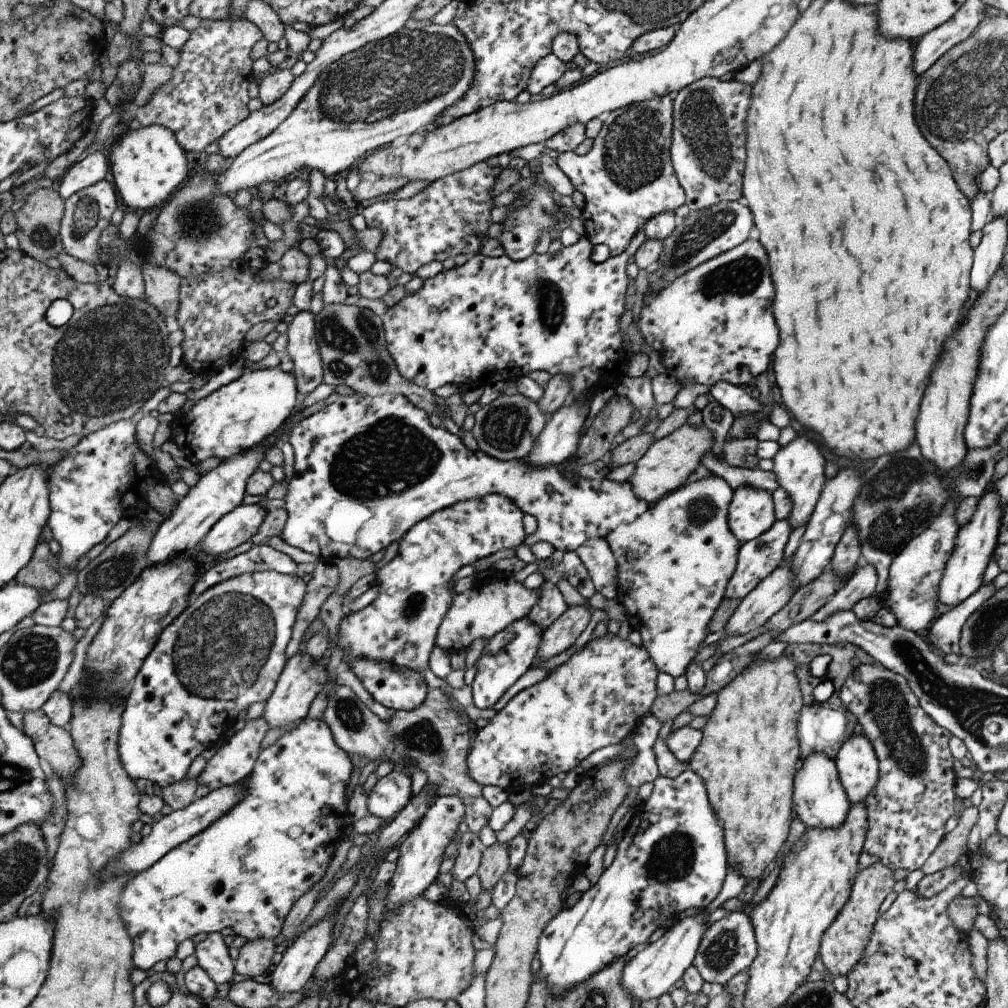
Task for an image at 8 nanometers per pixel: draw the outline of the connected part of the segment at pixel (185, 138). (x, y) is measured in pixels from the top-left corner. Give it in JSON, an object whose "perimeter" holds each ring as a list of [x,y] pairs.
{"perimeter":[[[247,18],[227,22],[204,19],[201,27],[190,31],[189,40],[178,50],[180,59],[174,77],[158,90],[149,104],[134,107],[130,126],[133,129],[165,126],[178,136],[187,152],[207,151],[209,144],[219,141],[252,113],[249,86],[257,76],[251,50],[263,38],[263,29]]]}

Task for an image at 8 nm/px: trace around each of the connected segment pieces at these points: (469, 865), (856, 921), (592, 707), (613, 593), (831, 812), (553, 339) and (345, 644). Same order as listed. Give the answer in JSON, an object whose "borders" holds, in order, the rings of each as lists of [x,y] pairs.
{"borders":[[[[466,827],[463,830],[456,865],[452,872],[453,878],[465,882],[473,874],[478,874],[481,850],[483,850],[483,844],[479,841],[479,834]]],[[[881,863],[870,864],[867,868],[856,872],[848,899],[823,932],[820,940],[819,958],[833,976],[845,975],[862,958],[877,918],[877,910],[885,900],[885,896],[892,891],[893,884],[895,884],[893,872]]],[[[608,632],[603,637],[590,639],[567,661],[549,670],[542,680],[515,694],[478,730],[468,756],[469,776],[480,785],[493,785],[509,794],[509,790],[521,788],[523,782],[545,782],[550,776],[575,768],[593,751],[619,744],[640,718],[649,713],[656,697],[657,673],[642,645],[636,646]]],[[[589,539],[580,544],[575,554],[583,563],[596,592],[607,600],[617,596],[617,563],[605,539]]],[[[821,751],[799,758],[793,775],[791,810],[792,816],[809,828],[838,827],[848,813],[850,802],[838,779],[834,759]]],[[[638,230],[631,240],[627,248],[618,255],[609,255],[606,260],[600,263],[591,261],[592,244],[587,237],[581,235],[569,246],[561,247],[555,255],[550,256],[547,253],[538,255],[534,253],[526,259],[520,261],[512,261],[510,257],[504,254],[498,257],[486,257],[475,254],[469,256],[466,263],[457,266],[454,265],[450,269],[442,269],[434,277],[424,280],[422,287],[413,294],[405,295],[396,305],[393,305],[383,315],[384,329],[386,330],[386,341],[388,342],[388,351],[393,355],[396,365],[400,373],[411,383],[428,388],[435,392],[442,386],[448,384],[458,384],[464,389],[466,395],[471,396],[475,389],[485,388],[489,384],[493,384],[498,380],[507,381],[515,379],[518,376],[524,376],[531,371],[547,371],[550,376],[554,374],[568,374],[572,376],[572,389],[570,390],[569,399],[566,402],[574,401],[579,395],[589,393],[591,396],[600,388],[618,384],[621,379],[626,376],[627,363],[629,356],[621,350],[621,332],[619,332],[619,318],[623,314],[623,296],[627,290],[627,274],[625,273],[625,265],[627,258],[634,255],[635,250],[645,240],[644,230]]],[[[495,493],[485,495],[484,497],[478,499],[458,502],[449,508],[435,512],[435,514],[429,516],[428,519],[423,519],[421,522],[418,522],[402,538],[399,554],[397,554],[390,563],[387,563],[377,572],[376,584],[382,586],[380,595],[367,608],[364,608],[362,611],[356,613],[351,613],[350,615],[345,616],[341,621],[338,644],[344,649],[342,667],[346,667],[346,665],[353,659],[365,657],[366,659],[374,661],[394,662],[400,667],[412,668],[413,670],[418,670],[423,673],[423,670],[425,670],[430,663],[430,654],[437,645],[439,627],[442,626],[442,622],[445,620],[450,608],[452,607],[455,594],[453,585],[457,580],[454,576],[458,573],[458,570],[461,570],[465,565],[475,564],[479,558],[489,556],[489,554],[493,554],[495,550],[507,550],[507,548],[513,549],[513,546],[517,546],[517,544],[524,542],[523,538],[525,538],[525,534],[523,534],[523,526],[521,526],[521,509],[514,503],[514,501]]]]}

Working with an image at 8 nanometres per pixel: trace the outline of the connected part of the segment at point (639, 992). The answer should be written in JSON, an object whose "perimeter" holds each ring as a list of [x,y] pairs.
{"perimeter":[[[687,915],[673,926],[665,928],[663,935],[655,942],[647,943],[645,948],[631,957],[626,962],[622,972],[622,985],[626,988],[628,995],[637,999],[639,1004],[642,1000],[661,996],[669,993],[674,982],[683,976],[683,973],[692,965],[697,947],[707,927],[708,915]]]}

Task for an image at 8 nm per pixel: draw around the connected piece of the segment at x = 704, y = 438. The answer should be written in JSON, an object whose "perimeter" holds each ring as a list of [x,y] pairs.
{"perimeter":[[[684,423],[668,435],[651,443],[643,456],[634,462],[635,470],[627,478],[631,490],[639,500],[651,505],[663,498],[667,493],[680,487],[685,479],[702,462],[702,458],[714,449],[711,431],[703,424],[688,425]]]}

